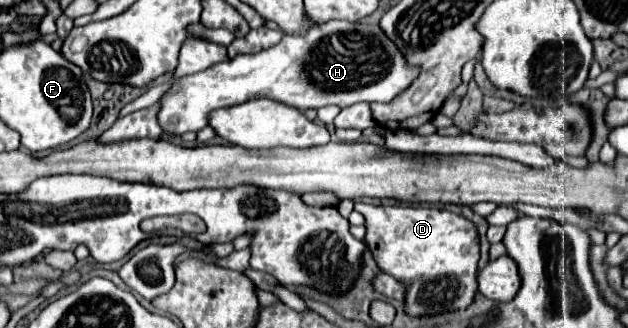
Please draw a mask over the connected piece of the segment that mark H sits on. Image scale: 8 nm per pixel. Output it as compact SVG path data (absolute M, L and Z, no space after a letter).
M327 21L319 27L309 29L305 35L283 35L283 39L269 49L263 49L259 53L251 55L237 55L231 61L215 63L207 67L205 71L191 73L185 77L179 77L171 83L171 87L163 93L159 99L159 111L157 119L165 133L183 135L187 131L201 131L209 125L209 115L215 109L221 107L233 107L241 105L251 99L267 97L275 99L279 103L291 105L295 109L321 109L325 105L337 105L337 107L349 107L359 101L391 101L397 93L401 93L413 79L417 77L417 69L407 67L403 55L393 45L393 41L381 31L379 25L367 25L367 23L349 23L349 21Z

